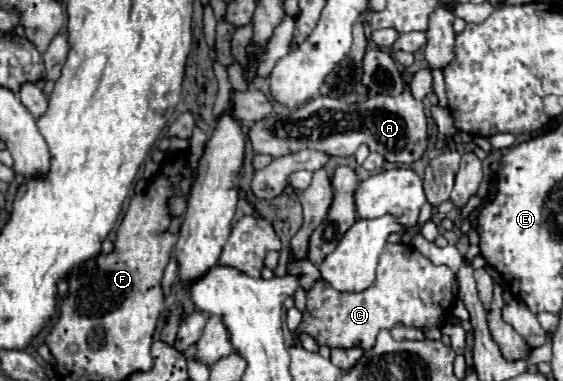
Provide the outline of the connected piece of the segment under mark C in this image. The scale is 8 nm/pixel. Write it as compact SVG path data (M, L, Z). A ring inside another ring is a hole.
M388 243L380 255L376 281L360 293L340 293L332 289L324 279L316 281L306 293L306 311L300 331L312 335L318 345L326 347L360 347L372 349L380 329L392 329L402 323L428 331L442 327L450 307L456 301L452 291L454 273L444 265L434 265L430 259L420 255L414 247L402 243Z

